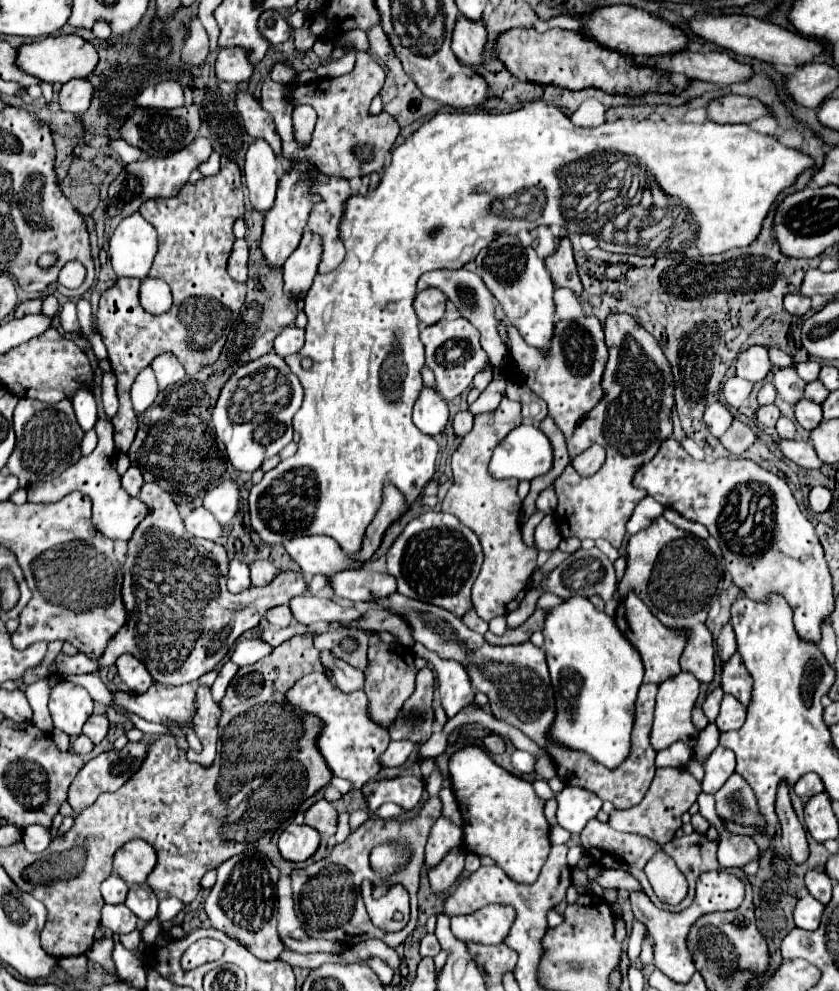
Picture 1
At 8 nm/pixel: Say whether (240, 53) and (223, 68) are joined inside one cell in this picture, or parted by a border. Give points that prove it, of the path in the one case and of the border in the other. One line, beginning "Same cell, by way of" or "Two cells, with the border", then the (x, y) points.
Same cell, by way of (231, 71)

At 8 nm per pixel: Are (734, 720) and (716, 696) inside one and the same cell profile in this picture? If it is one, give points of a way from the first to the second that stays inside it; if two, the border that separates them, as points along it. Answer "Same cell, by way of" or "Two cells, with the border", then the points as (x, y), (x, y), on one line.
Two cells, with the border (715, 723), (715, 720), (717, 719), (717, 716), (719, 715), (721, 709), (724, 694)

